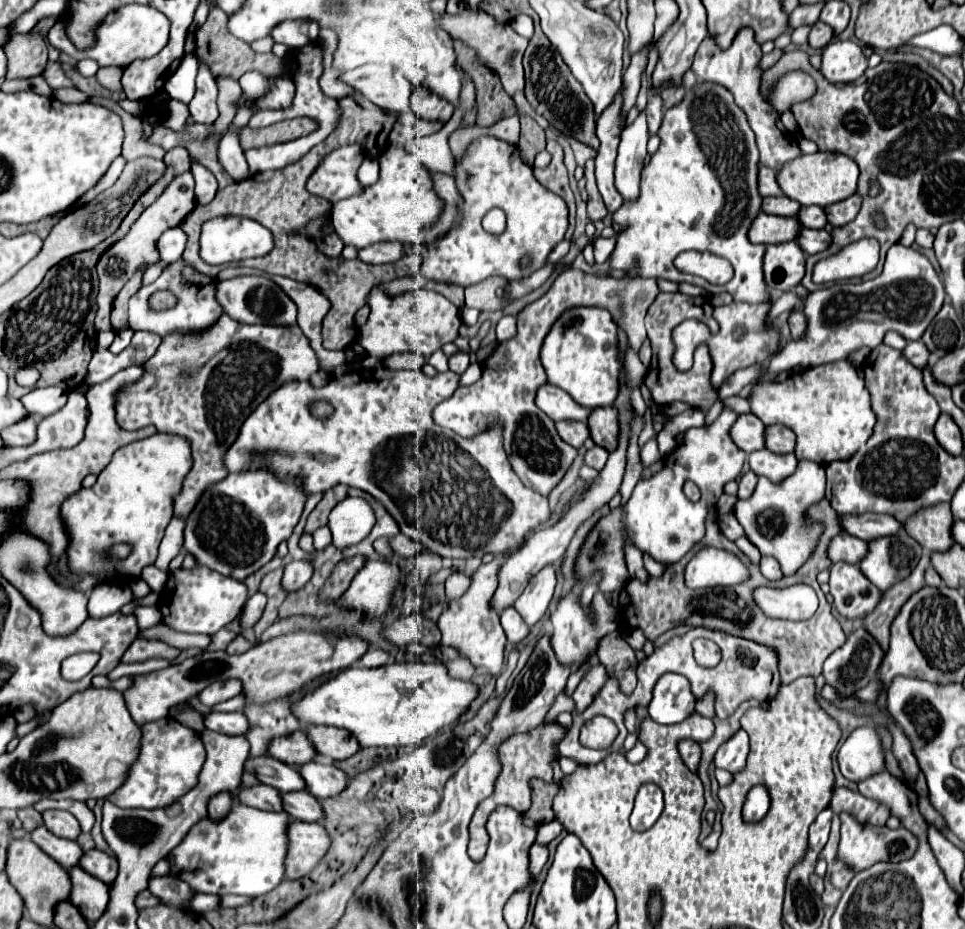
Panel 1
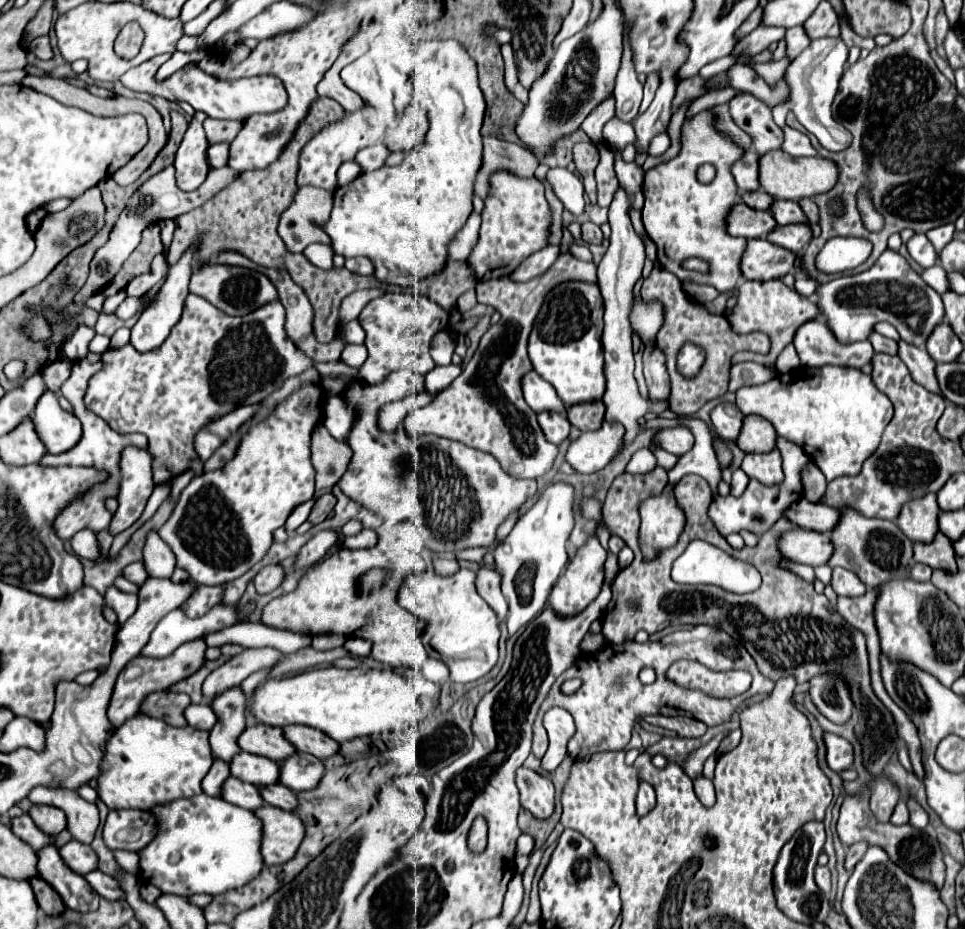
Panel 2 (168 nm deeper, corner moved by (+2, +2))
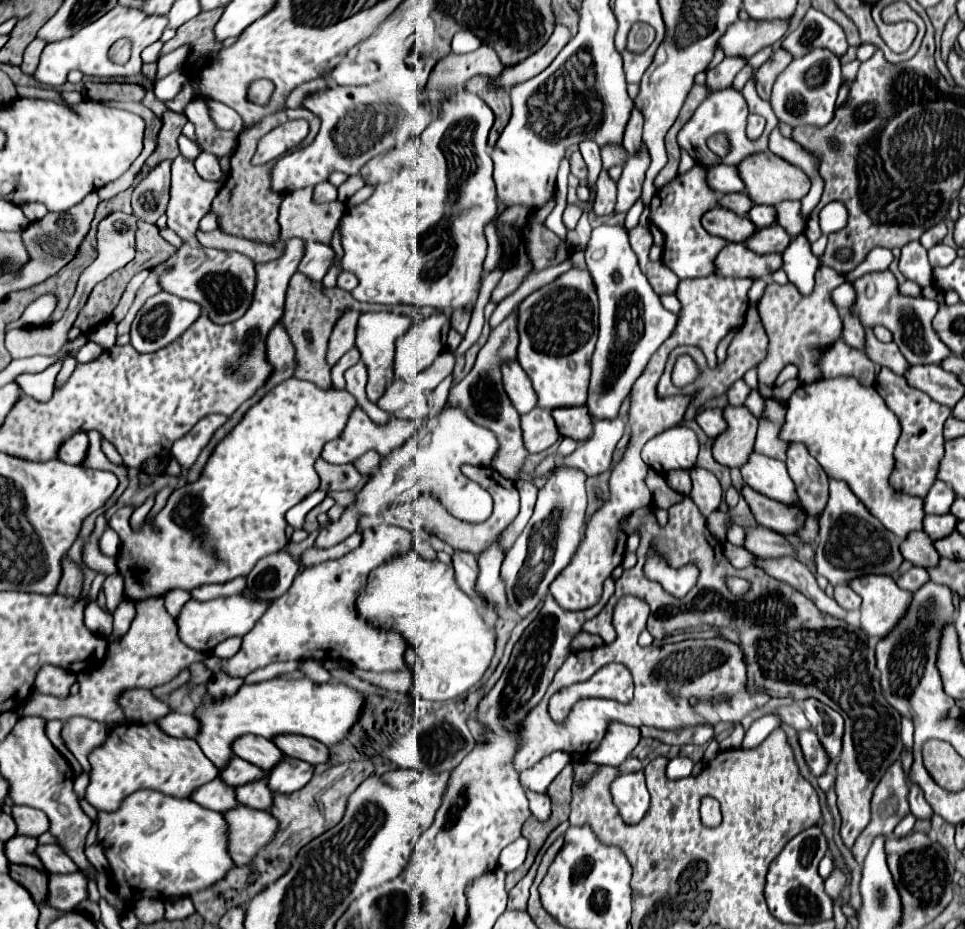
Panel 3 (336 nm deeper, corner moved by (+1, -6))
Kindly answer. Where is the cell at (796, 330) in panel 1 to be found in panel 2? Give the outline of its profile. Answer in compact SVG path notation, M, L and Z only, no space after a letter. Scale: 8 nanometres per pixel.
M823 314L811 322L805 322L803 328L797 330L793 344L803 366L837 364L863 368L875 354L867 340L855 344L839 344L831 328L827 328L827 318Z

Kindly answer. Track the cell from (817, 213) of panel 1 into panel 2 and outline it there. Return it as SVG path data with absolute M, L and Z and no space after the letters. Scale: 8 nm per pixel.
M775 200L769 208L769 212L773 214L773 218L777 220L777 224L795 224L795 222L805 222L805 216L799 208L797 202L791 200Z

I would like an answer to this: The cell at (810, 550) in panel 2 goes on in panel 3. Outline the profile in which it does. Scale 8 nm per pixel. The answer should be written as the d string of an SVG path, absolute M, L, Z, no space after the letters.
M764 526L748 528L744 548L760 558L784 558L784 556L796 558L794 546L782 534L776 534Z

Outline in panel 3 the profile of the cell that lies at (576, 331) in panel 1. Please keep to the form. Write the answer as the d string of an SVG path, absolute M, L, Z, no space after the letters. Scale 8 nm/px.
M570 268L554 282L526 296L518 312L518 364L532 380L538 406L548 410L584 406L588 400L590 360L598 340L598 294L590 272Z

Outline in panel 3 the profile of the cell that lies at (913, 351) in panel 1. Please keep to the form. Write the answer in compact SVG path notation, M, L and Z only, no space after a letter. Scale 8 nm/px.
M852 314L844 316L844 342L856 350L866 348L866 332L858 320L852 320Z

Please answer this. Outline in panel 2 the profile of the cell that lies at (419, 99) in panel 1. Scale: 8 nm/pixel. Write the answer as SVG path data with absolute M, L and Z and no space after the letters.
M411 104L399 126L383 140L383 144L389 148L389 152L411 152L417 144L423 142L423 136L427 132L427 116L419 104Z

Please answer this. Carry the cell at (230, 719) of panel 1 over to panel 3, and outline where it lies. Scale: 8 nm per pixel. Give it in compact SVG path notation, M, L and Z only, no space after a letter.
M170 712L164 720L158 722L164 732L176 738L196 738L200 732L200 720L192 714L180 714L180 712Z

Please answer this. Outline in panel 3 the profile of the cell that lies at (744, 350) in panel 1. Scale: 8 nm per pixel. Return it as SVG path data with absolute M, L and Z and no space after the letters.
M818 268L816 288L810 296L802 296L790 282L786 286L768 282L758 302L758 316L770 338L768 356L756 366L760 384L774 388L776 376L786 364L796 364L800 368L800 382L812 382L822 378L820 370L816 368L816 352L818 348L828 346L828 342L838 340L842 334L842 320L838 316L836 306L830 300L830 292L842 282L846 282L846 278L834 272L832 268Z

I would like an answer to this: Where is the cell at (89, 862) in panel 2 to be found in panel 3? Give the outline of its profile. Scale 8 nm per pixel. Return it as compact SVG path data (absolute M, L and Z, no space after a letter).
M40 844L36 854L40 856L40 860L44 860L44 866L52 874L70 874L70 872L80 870L58 844L50 844L50 846Z

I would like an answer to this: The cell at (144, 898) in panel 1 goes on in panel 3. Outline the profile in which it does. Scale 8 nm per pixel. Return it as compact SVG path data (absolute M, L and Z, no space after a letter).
M82 872L52 874L48 892L48 906L68 912L74 910L84 898L88 898L88 880Z

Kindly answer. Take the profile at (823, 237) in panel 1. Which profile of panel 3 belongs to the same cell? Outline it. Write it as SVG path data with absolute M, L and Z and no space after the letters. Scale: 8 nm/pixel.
M774 224L770 228L758 230L756 236L752 236L752 240L746 240L746 246L758 254L772 254L772 252L782 254L790 246L790 236L786 234L784 228Z

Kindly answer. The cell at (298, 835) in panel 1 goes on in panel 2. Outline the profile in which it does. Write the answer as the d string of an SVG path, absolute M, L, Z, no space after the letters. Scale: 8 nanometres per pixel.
M269 804L253 812L259 816L259 820L263 820L261 856L265 864L285 864L291 860L305 836L303 822L293 812Z

